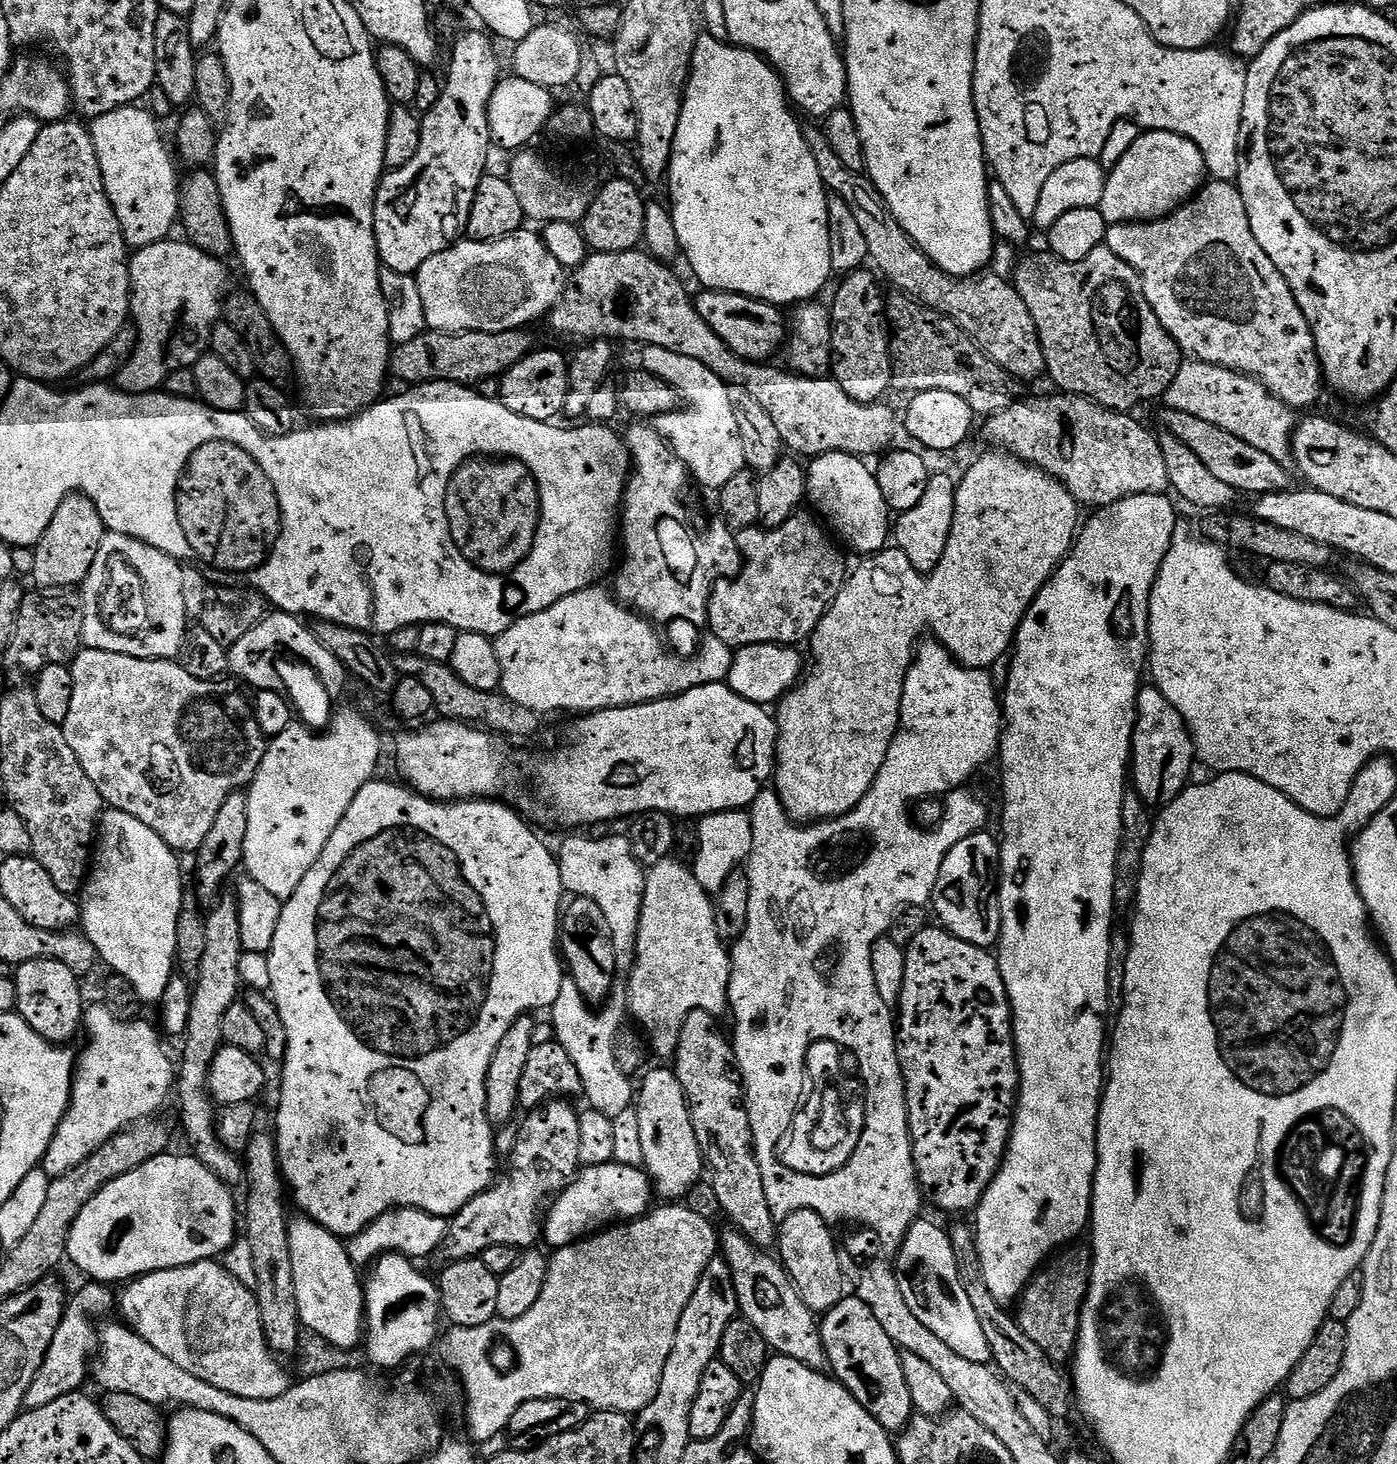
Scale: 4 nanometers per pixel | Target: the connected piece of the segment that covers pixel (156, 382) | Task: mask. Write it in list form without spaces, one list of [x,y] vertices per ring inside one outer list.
[[[169,238],[167,240],[159,240],[145,248],[135,249],[131,253],[130,263],[128,269],[130,270],[130,282],[132,283],[132,306],[131,306],[131,319],[136,326],[136,333],[138,334],[138,342],[134,346],[132,357],[124,363],[123,368],[116,373],[114,377],[115,387],[119,388],[121,392],[129,392],[135,396],[141,396],[144,392],[154,392],[163,389],[166,378],[170,378],[170,374],[174,374],[174,370],[182,370],[183,368],[195,368],[200,357],[209,351],[212,342],[212,331],[216,324],[221,323],[222,313],[224,310],[224,301],[226,293],[229,291],[228,285],[228,272],[223,268],[221,261],[217,257],[206,254],[202,250],[198,250],[198,246],[188,243],[187,239]]]

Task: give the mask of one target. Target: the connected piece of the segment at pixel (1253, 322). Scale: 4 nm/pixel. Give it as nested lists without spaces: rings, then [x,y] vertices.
[[[1212,180],[1205,183],[1186,204],[1176,209],[1171,215],[1165,216],[1164,219],[1154,220],[1151,223],[1113,224],[1108,229],[1106,247],[1114,250],[1114,254],[1118,254],[1118,258],[1122,258],[1122,262],[1134,266],[1140,273],[1146,302],[1150,302],[1154,314],[1158,314],[1158,322],[1170,333],[1174,342],[1178,342],[1181,353],[1185,357],[1200,360],[1203,364],[1217,364],[1226,370],[1243,372],[1245,376],[1251,376],[1259,380],[1261,384],[1265,384],[1283,404],[1289,404],[1293,410],[1308,408],[1311,404],[1319,402],[1320,391],[1325,391],[1326,381],[1324,372],[1320,369],[1320,359],[1316,353],[1312,327],[1306,314],[1302,314],[1286,278],[1282,278],[1278,266],[1274,266],[1274,262],[1270,262],[1266,250],[1262,250],[1262,246],[1258,246],[1258,242],[1254,238],[1254,230],[1250,230],[1246,202],[1242,202],[1242,194],[1235,183],[1227,180]]]

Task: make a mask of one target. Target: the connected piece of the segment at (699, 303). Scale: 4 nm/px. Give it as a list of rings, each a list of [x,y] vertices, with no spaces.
[[[715,290],[701,291],[701,296],[695,297],[698,314],[702,314],[702,322],[734,350],[743,360],[749,362],[768,362],[776,351],[786,344],[786,320],[780,317],[781,309],[755,296],[743,296],[737,292],[718,292]]]

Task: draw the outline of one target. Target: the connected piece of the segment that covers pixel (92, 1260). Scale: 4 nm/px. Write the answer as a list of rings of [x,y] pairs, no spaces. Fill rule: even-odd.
[[[185,1154],[185,1156],[172,1155],[155,1156],[150,1162],[138,1166],[138,1170],[130,1170],[130,1174],[122,1174],[118,1178],[114,1178],[106,1186],[102,1186],[98,1190],[98,1194],[94,1198],[90,1198],[90,1202],[86,1202],[86,1206],[82,1206],[82,1214],[78,1214],[78,1218],[70,1230],[67,1259],[73,1260],[88,1275],[89,1281],[116,1286],[119,1280],[131,1282],[151,1272],[190,1266],[203,1260],[216,1260],[235,1242],[236,1232],[238,1236],[238,1200],[236,1204],[235,1198],[232,1197],[235,1196],[233,1189],[229,1188],[227,1184],[223,1184],[207,1166],[199,1163],[195,1156],[191,1154]]]

